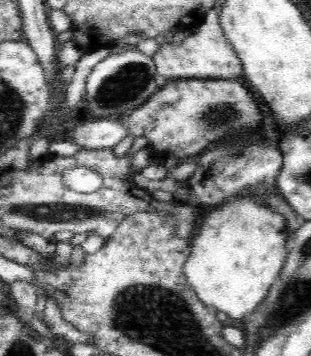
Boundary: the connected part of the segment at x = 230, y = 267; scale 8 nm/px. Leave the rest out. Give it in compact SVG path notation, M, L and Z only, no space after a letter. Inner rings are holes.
M249 196L227 198L219 208L205 210L201 226L197 228L191 240L191 254L188 254L183 265L186 279L203 304L217 308L218 312L229 315L234 321L244 321L265 298L283 268L291 236L292 230L288 228L287 217L277 212L263 198Z

